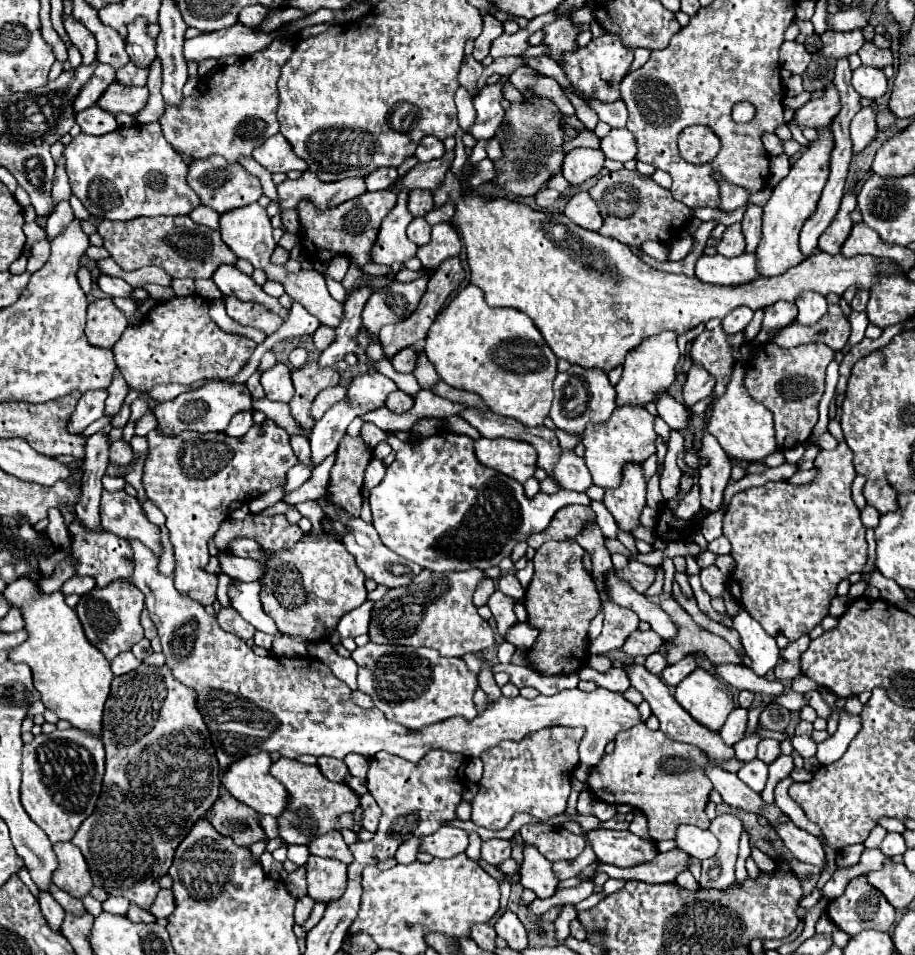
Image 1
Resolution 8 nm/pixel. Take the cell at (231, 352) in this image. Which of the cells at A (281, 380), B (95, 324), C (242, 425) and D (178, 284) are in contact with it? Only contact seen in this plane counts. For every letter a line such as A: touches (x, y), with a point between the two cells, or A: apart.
A: apart
B: touches (120, 337)
C: apart
D: touches (184, 295)

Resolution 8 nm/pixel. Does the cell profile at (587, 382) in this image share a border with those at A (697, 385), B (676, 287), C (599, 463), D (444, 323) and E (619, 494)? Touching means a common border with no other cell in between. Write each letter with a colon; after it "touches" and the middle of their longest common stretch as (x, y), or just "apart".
A: apart
B: touches (589, 368)
C: touches (597, 423)
D: touches (553, 393)
E: apart

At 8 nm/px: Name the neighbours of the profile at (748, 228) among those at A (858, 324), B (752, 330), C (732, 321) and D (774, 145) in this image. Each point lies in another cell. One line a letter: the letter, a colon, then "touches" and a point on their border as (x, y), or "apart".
A: apart
B: apart
C: apart
D: apart

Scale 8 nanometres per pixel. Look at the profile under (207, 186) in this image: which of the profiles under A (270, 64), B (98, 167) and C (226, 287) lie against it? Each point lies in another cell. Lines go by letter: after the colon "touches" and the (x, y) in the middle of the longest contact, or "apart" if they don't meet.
A: touches (217, 155)
B: touches (190, 187)
C: apart

